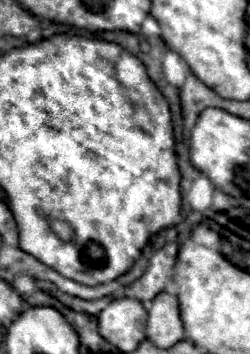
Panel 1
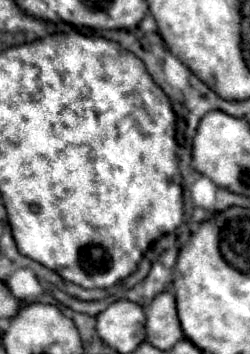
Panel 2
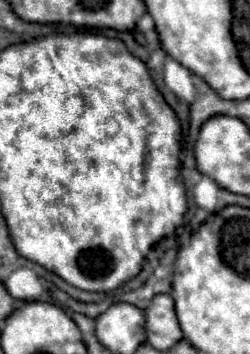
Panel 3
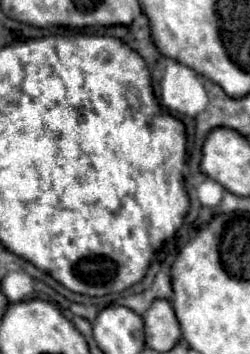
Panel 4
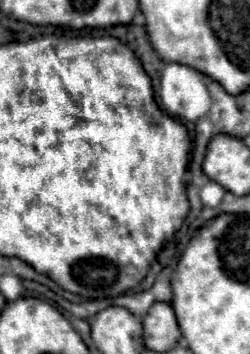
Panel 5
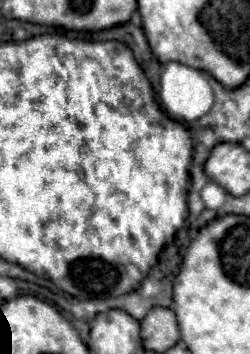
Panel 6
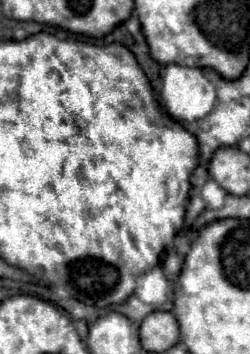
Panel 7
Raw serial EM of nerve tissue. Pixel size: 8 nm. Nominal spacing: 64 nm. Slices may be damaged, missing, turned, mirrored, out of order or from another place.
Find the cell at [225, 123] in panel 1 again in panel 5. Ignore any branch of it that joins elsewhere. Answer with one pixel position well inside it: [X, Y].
[229, 161]

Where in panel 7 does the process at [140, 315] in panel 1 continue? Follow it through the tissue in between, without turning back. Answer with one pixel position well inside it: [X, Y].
[114, 341]

